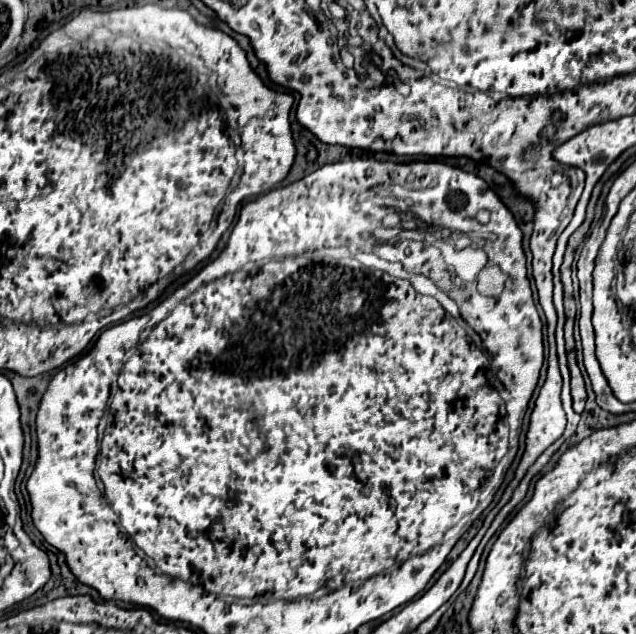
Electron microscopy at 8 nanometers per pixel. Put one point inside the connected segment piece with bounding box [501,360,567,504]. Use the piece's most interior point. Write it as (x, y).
(548, 420)

